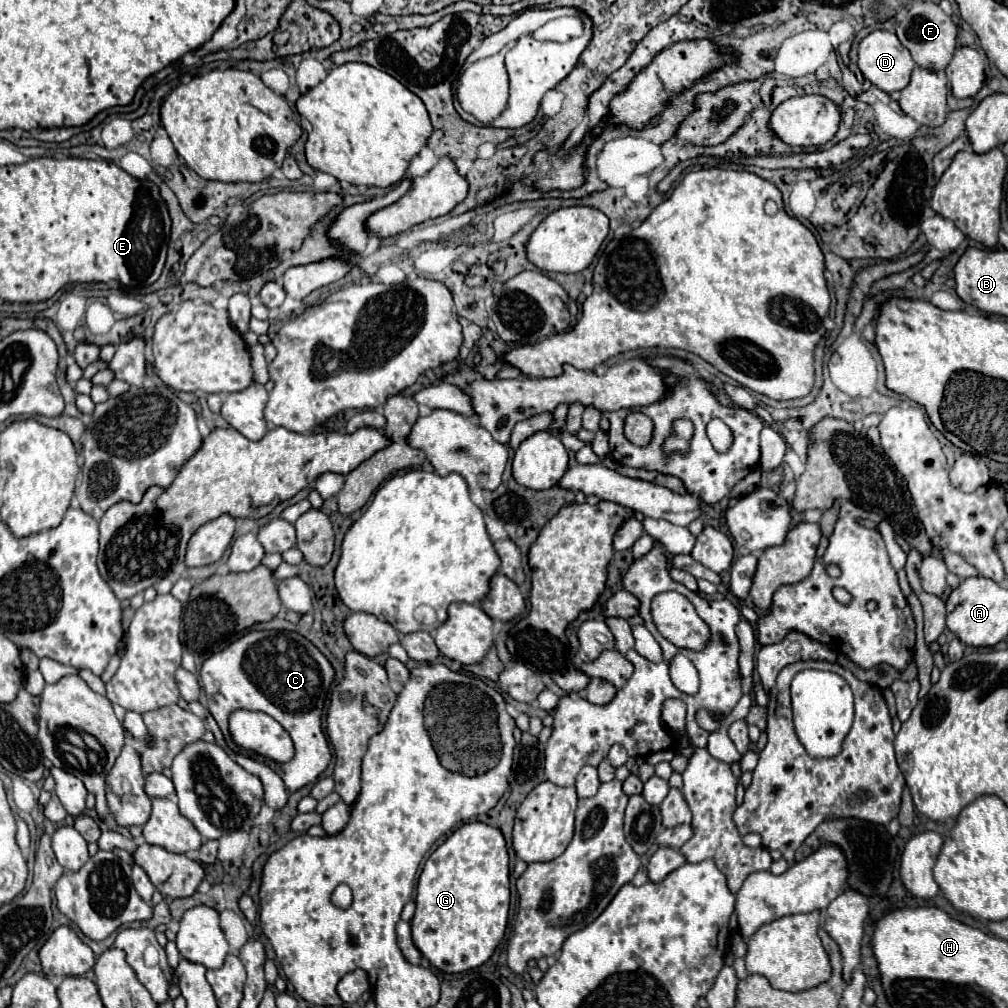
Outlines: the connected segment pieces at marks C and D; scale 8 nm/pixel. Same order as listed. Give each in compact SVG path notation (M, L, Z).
M249 631L223 651L213 653L199 675L207 709L223 733L231 711L251 709L271 715L291 735L295 757L281 765L287 793L313 783L327 769L331 749L321 729L321 711L335 671L327 657L303 635L295 631Z
M877 29L859 43L859 69L865 79L889 94L901 91L915 69L911 53L891 31Z

